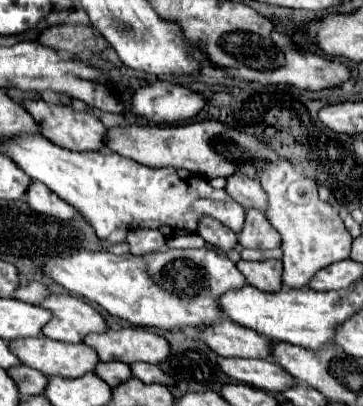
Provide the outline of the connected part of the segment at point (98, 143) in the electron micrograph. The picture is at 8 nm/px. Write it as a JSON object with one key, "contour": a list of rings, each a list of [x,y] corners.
{"contour":[[[42,99],[26,101],[24,107],[42,125],[42,135],[52,143],[56,143],[58,147],[64,147],[70,151],[102,151],[106,147],[108,129],[92,113],[74,111],[70,105],[48,105]]]}

